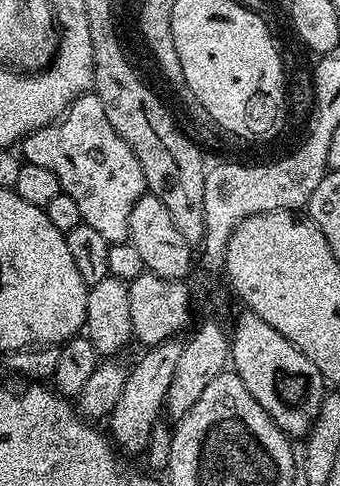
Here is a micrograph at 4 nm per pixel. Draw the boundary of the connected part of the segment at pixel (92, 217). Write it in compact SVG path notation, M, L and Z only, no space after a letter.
M96 92L80 94L57 121L50 126L44 126L26 134L20 143L19 150L25 162L51 168L51 172L59 176L63 193L71 196L71 200L75 200L83 222L97 229L110 244L128 239L131 208L135 208L135 204L147 190L143 168L140 167L135 152L128 146L123 136L119 136L119 133L111 128L106 109L103 108L102 101Z

